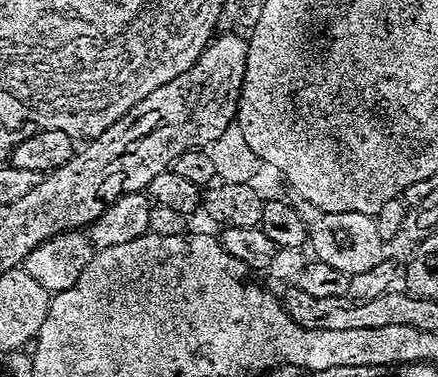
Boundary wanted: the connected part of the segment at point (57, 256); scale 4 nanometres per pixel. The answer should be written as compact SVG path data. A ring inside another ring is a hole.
M145 191L118 192L106 203L102 211L81 224L70 227L68 231L48 238L24 258L21 272L36 282L40 290L44 290L52 298L72 290L76 282L80 282L80 274L84 274L84 266L92 262L92 258L100 250L108 246L116 246L120 242L132 242L140 238L148 230L148 210L152 201Z

